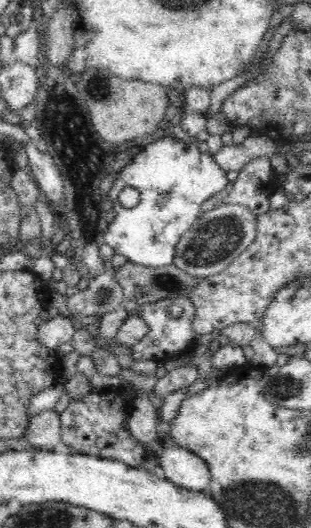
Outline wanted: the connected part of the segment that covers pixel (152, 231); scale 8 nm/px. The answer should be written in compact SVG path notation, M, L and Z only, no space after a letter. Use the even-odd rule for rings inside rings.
M170 136L142 146L139 153L117 173L117 178L106 197L109 207L115 210L115 218L108 225L109 230L105 231L104 242L113 247L117 254L126 256L128 262L133 264L155 268L173 265L176 244L199 218L202 213L200 206L228 184L230 183L227 180L227 171L215 163L211 154L200 152L197 144L187 144ZM127 186L137 188L140 192L140 201L132 208L122 207L117 199L119 192Z

